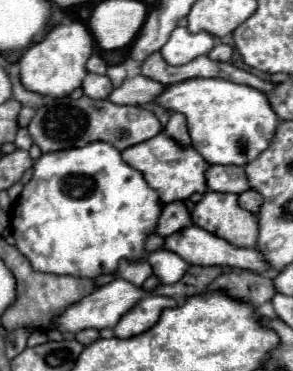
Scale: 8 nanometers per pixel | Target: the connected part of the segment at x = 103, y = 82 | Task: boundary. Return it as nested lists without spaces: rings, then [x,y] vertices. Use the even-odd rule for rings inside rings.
[[[88,74],[84,78],[84,82],[82,82],[82,88],[84,88],[84,94],[88,98],[100,98],[100,100],[108,98],[110,92],[114,90],[110,78],[108,76],[100,76],[100,74]]]

